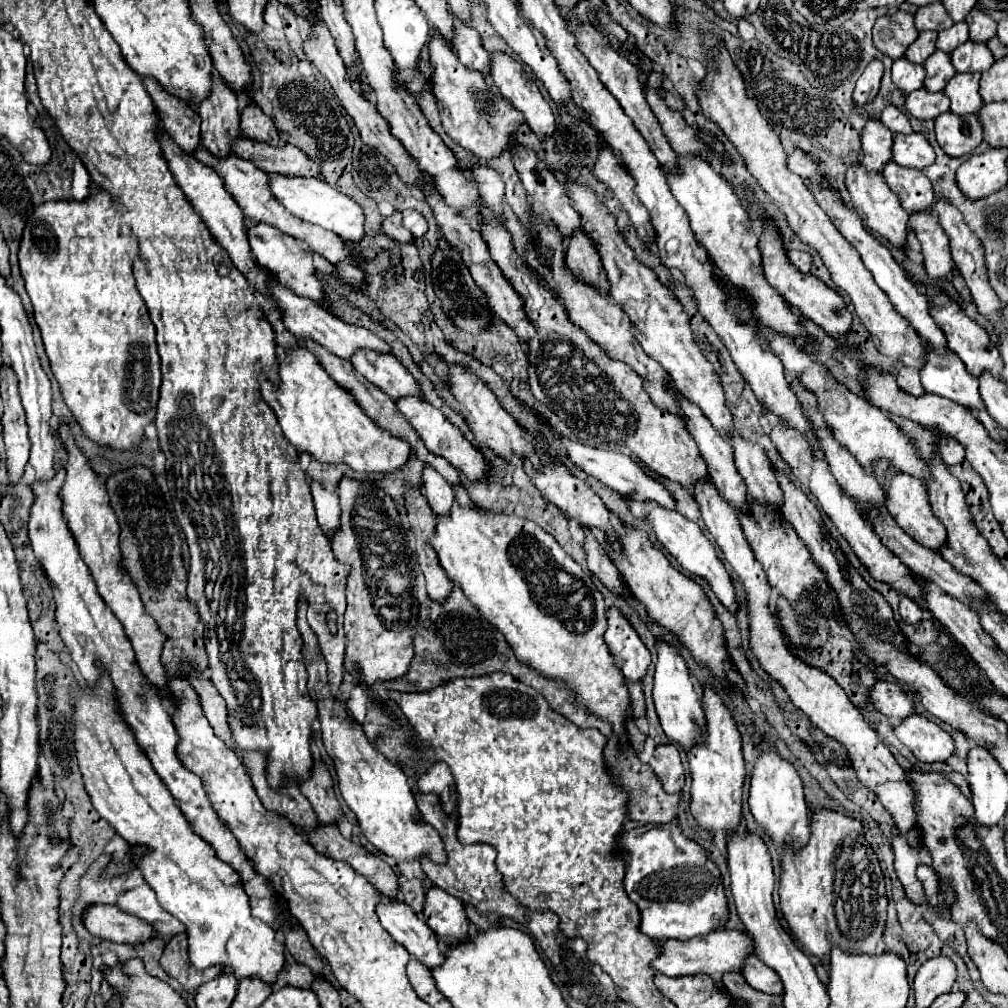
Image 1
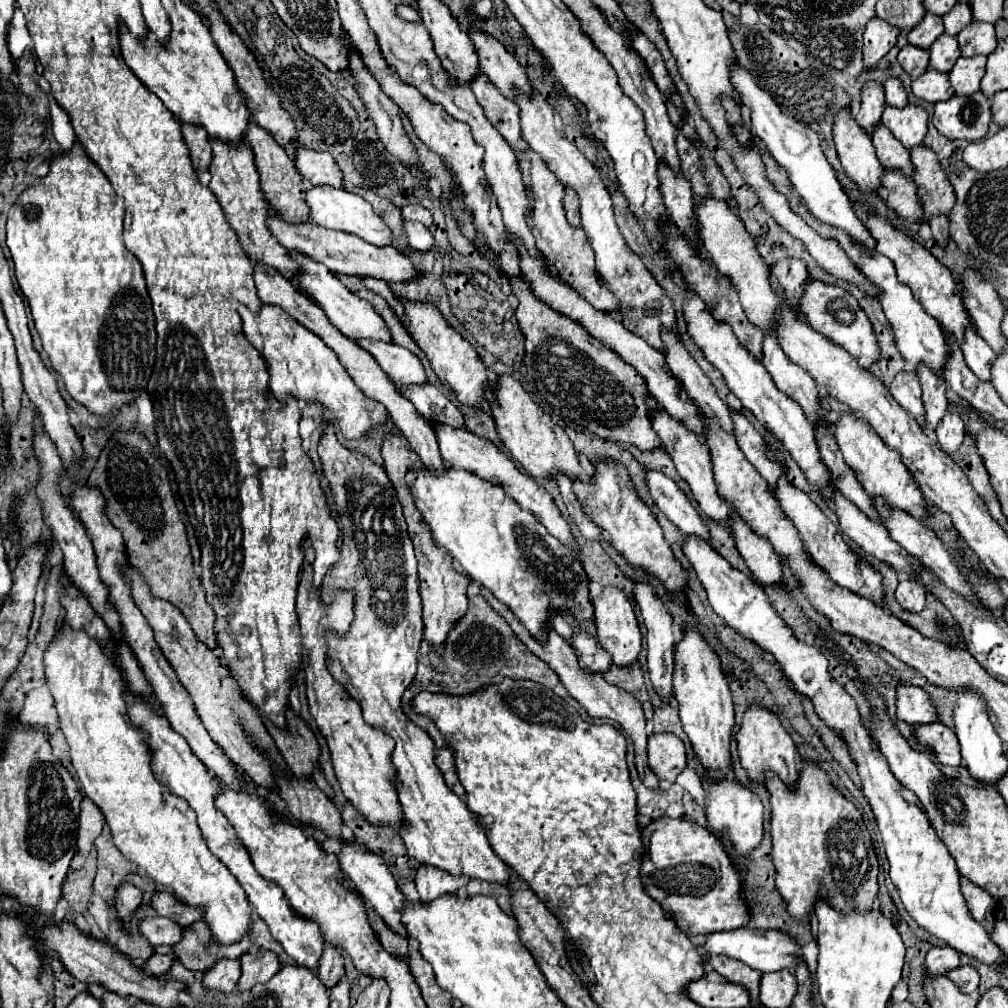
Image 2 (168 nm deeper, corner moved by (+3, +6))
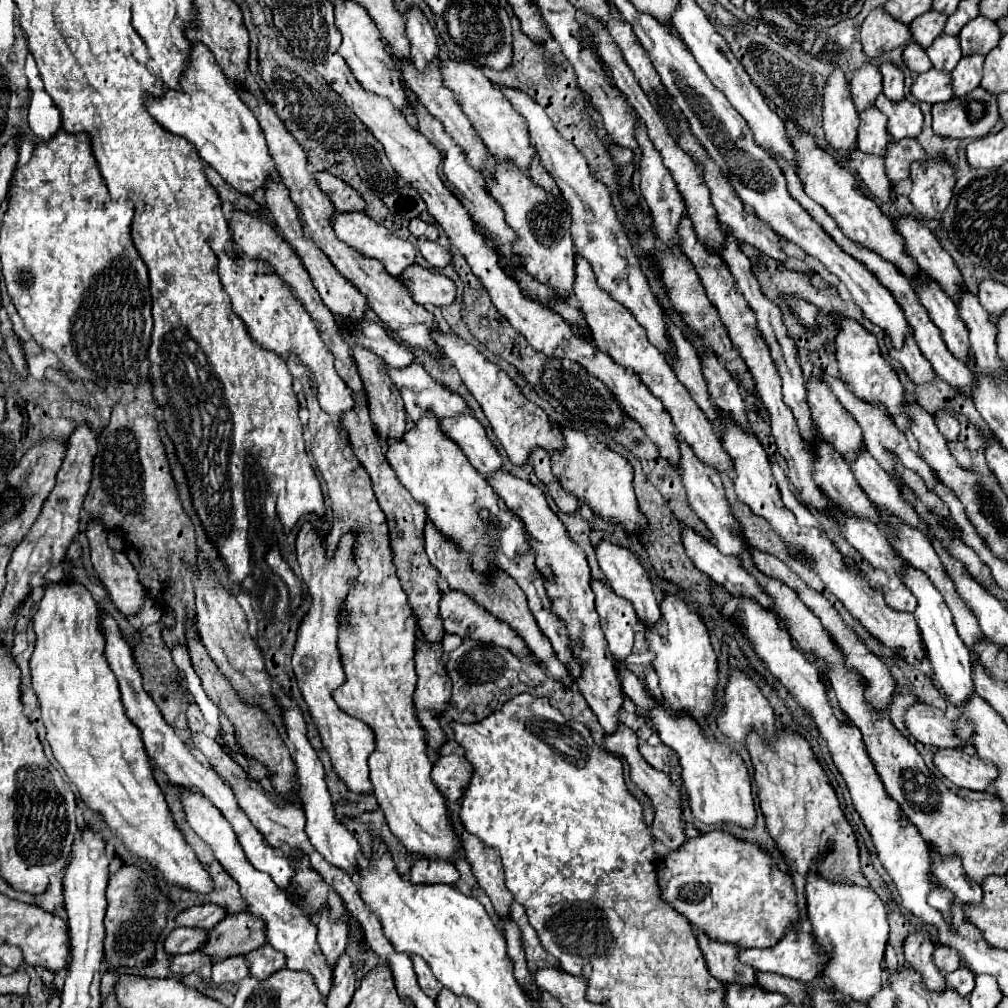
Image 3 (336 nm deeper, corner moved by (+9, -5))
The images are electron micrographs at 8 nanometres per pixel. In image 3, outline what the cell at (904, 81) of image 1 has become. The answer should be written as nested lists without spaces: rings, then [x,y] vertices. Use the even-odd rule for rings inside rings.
[[[913,40],[905,46],[903,58],[905,58],[905,64],[909,66],[909,70],[913,74],[921,74],[921,72],[927,72],[933,68],[927,52],[921,46],[917,46],[917,42],[913,42]]]

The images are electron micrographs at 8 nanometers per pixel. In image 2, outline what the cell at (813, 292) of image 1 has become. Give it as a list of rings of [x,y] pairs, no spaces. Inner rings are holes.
[[[807,279],[805,293],[799,303],[799,311],[807,317],[807,321],[811,323],[813,329],[821,331],[825,337],[829,337],[831,341],[841,345],[847,353],[857,357],[861,367],[871,369],[877,363],[879,347],[877,347],[877,339],[873,335],[873,327],[871,327],[867,315],[861,311],[857,299],[843,287],[827,285],[817,279]]]

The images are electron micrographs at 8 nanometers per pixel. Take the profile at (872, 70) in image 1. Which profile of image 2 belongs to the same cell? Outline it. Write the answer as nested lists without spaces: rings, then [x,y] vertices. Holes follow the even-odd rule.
[[[873,17],[867,23],[865,29],[865,45],[863,45],[863,67],[871,69],[877,65],[877,61],[881,57],[885,57],[889,53],[889,49],[895,45],[899,35],[897,27],[891,27],[889,23]]]

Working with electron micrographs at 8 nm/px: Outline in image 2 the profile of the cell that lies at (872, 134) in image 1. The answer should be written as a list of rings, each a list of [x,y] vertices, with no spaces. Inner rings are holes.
[[[865,83],[861,93],[861,107],[859,113],[855,115],[855,121],[865,131],[873,131],[873,127],[877,127],[881,121],[883,107],[885,107],[883,87],[879,83]]]

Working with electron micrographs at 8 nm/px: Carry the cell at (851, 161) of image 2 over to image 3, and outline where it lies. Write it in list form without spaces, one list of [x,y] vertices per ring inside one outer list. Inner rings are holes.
[[[841,70],[825,82],[823,90],[823,128],[827,142],[841,154],[849,154],[857,146],[857,108],[849,94],[849,82]]]

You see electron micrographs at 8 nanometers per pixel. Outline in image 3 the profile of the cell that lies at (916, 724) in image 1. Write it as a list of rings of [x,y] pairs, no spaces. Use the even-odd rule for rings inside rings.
[[[955,748],[939,750],[935,754],[935,766],[955,786],[977,792],[991,790],[989,782],[997,778],[997,766],[993,766],[991,762],[981,762],[977,754],[967,754],[965,750],[955,750]]]

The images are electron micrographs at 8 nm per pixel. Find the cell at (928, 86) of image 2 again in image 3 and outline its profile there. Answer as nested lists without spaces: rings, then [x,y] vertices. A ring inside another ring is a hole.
[[[927,70],[925,74],[919,74],[911,86],[911,94],[921,100],[921,102],[929,102],[929,104],[937,104],[937,102],[947,102],[953,98],[953,90],[951,90],[951,74],[949,72],[941,72],[941,70]]]

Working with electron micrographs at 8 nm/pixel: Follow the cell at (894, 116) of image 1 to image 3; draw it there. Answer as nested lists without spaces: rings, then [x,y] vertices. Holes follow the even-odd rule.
[[[883,62],[881,64],[881,74],[883,74],[885,96],[893,102],[899,102],[903,98],[903,82],[905,82],[903,72],[893,62]]]

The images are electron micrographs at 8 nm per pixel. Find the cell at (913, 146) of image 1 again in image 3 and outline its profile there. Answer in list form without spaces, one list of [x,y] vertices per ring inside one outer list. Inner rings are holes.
[[[881,92],[877,96],[875,106],[889,118],[887,130],[893,140],[915,138],[921,132],[923,114],[919,110],[919,104],[913,104],[905,98],[903,102],[889,102],[889,98],[885,98],[885,94]]]

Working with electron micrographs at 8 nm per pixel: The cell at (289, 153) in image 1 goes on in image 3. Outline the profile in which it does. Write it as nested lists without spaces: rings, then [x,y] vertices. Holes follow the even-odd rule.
[[[317,172],[315,178],[321,190],[335,204],[337,212],[363,212],[365,210],[365,200],[361,198],[361,194],[353,190],[349,184],[345,184],[343,180],[335,178],[329,172]]]

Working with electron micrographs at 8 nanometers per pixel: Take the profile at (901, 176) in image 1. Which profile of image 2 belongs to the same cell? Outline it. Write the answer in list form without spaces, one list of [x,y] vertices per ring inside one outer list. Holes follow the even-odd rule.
[[[877,125],[873,129],[873,147],[877,151],[877,159],[881,161],[881,165],[885,169],[895,169],[901,171],[903,175],[913,179],[915,169],[911,167],[911,155],[909,151],[891,135],[891,131],[887,131],[887,127]]]

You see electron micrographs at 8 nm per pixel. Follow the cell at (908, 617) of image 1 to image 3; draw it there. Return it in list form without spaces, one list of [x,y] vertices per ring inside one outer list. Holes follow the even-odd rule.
[[[897,586],[895,590],[887,590],[885,602],[893,610],[901,610],[901,612],[913,612],[917,606],[917,600],[913,598],[913,594],[909,594],[909,590],[905,590],[905,586]]]

